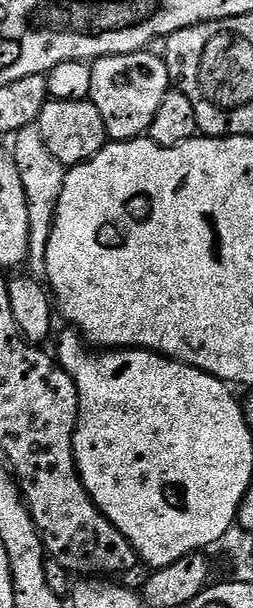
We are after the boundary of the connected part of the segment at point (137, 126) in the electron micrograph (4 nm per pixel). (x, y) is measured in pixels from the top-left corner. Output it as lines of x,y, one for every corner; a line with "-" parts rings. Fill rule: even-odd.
146,50
126,53
125,55
107,55
91,64
90,96
92,103
102,113
102,121
106,121
108,138
112,141
139,139
147,132
148,126
154,121
154,113
158,113
158,105
162,105
162,97
170,89
168,70
163,59
152,57

